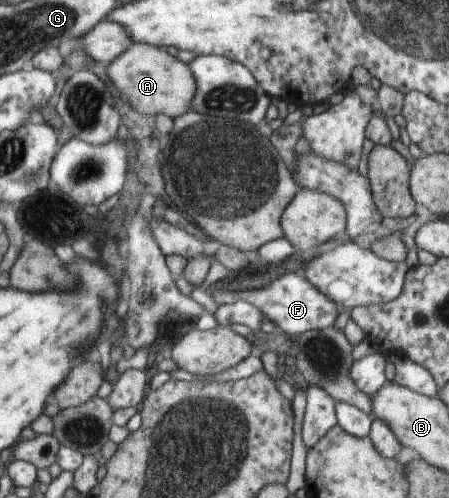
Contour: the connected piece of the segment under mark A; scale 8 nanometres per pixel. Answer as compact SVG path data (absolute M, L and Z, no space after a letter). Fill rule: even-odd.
M133 43L108 66L108 76L113 81L123 98L127 96L131 106L141 114L151 116L167 115L173 119L184 115L190 110L191 101L196 93L196 80L187 63L167 53L163 47L149 43Z

